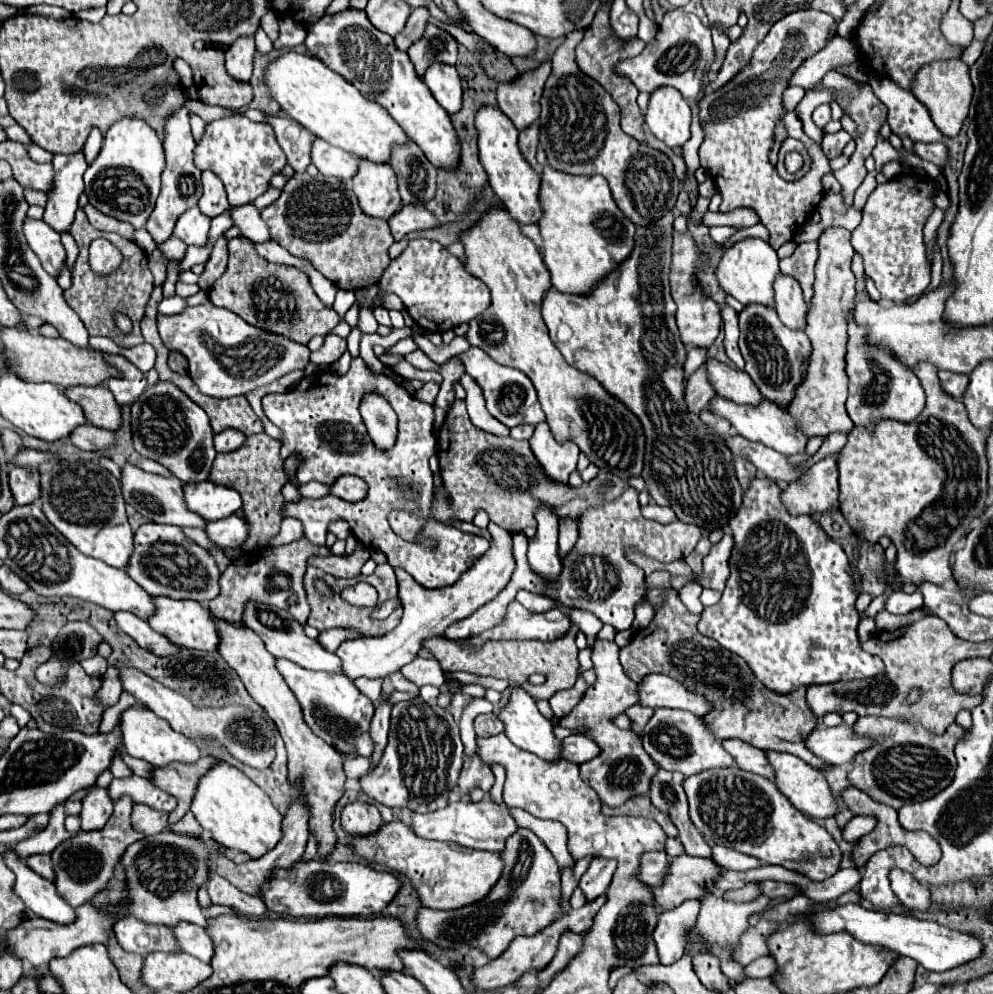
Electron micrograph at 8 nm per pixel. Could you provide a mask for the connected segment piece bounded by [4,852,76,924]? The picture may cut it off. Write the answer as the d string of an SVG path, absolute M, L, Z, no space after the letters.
M12 852L6 854L4 860L10 866L10 870L14 870L16 874L14 890L28 906L28 912L56 924L72 924L76 920L74 908L68 902L64 902L64 898L58 894L52 882L48 882L46 878L40 878L24 864L24 860L20 860Z

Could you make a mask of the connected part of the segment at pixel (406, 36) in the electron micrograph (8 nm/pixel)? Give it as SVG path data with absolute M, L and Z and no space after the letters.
M416 8L412 14L410 14L410 18L408 18L408 22L406 22L406 28L400 32L400 34L396 34L394 36L394 46L398 48L398 50L408 50L408 46L412 44L412 42L416 42L422 34L424 34L424 28L426 28L426 20L430 18L430 14L428 14L428 10L426 8Z

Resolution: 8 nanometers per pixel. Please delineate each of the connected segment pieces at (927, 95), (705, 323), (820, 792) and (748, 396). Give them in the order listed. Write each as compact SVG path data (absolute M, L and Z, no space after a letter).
M948 60L948 62L932 62L928 66L922 66L916 72L916 78L910 86L910 92L928 108L934 124L938 130L952 138L960 132L966 116L968 116L968 106L972 98L972 82L968 76L968 66L960 60Z
M676 232L672 234L672 264L670 264L670 288L672 288L672 298L678 312L675 314L676 324L680 333L682 342L686 346L702 346L708 348L716 340L720 332L720 306L704 294L702 288L698 288L698 270L704 266L706 258L702 258L702 252L698 250L694 238L690 232Z
M766 752L766 756L768 756L768 762L772 764L772 768L776 770L774 784L798 810L802 810L806 816L812 816L812 818L834 818L838 814L836 798L830 792L830 786L820 770L812 768L798 756L792 756L786 752Z
M714 358L706 360L706 368L710 374L710 382L720 396L742 406L758 406L762 402L762 394L746 372L734 370Z

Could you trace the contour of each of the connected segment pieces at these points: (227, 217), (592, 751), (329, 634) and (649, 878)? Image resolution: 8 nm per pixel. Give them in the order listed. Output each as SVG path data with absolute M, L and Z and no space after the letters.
M226 210L224 214L220 214L218 218L212 220L212 228L210 228L210 246L208 246L208 250L212 250L212 246L214 246L214 242L218 240L218 236L224 234L228 228L232 228L232 214L230 214L230 210Z
M568 736L564 738L564 750L562 750L562 758L568 760L568 762L576 762L576 764L582 764L582 762L588 762L592 758L596 758L600 754L600 746L588 738L588 736Z
M334 628L334 630L326 630L320 634L320 644L328 650L328 652L336 652L338 646L344 642L344 640L354 640L354 638L360 638L362 634L356 634L356 630L340 630L340 628Z
M644 852L640 856L638 876L642 882L656 886L660 884L660 878L664 876L666 866L668 866L668 856L664 852Z

